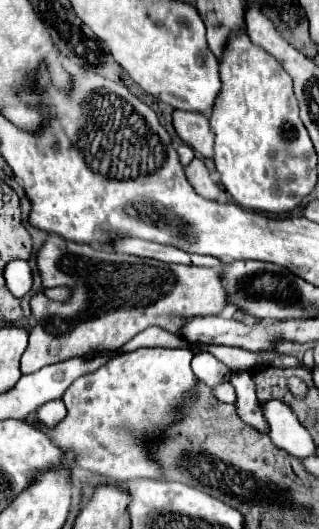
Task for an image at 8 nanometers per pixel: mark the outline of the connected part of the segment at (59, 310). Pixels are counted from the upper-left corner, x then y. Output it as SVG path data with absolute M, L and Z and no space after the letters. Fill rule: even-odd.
M50 235L46 239L42 249L38 251L38 269L42 273L42 287L44 289L68 287L70 301L64 301L64 303L52 301L44 293L36 293L32 297L30 307L40 329L32 329L28 347L22 355L20 371L24 375L34 373L46 365L66 361L70 357L86 355L94 347L116 349L128 343L136 333L144 331L150 325L158 325L170 333L176 333L182 327L184 319L198 317L198 315L218 315L226 307L226 291L222 289L224 285L222 285L222 277L218 277L218 269L162 263L156 259L124 255L124 253L116 253L116 251L102 249L102 247L78 245L74 241L66 241L64 237Z

